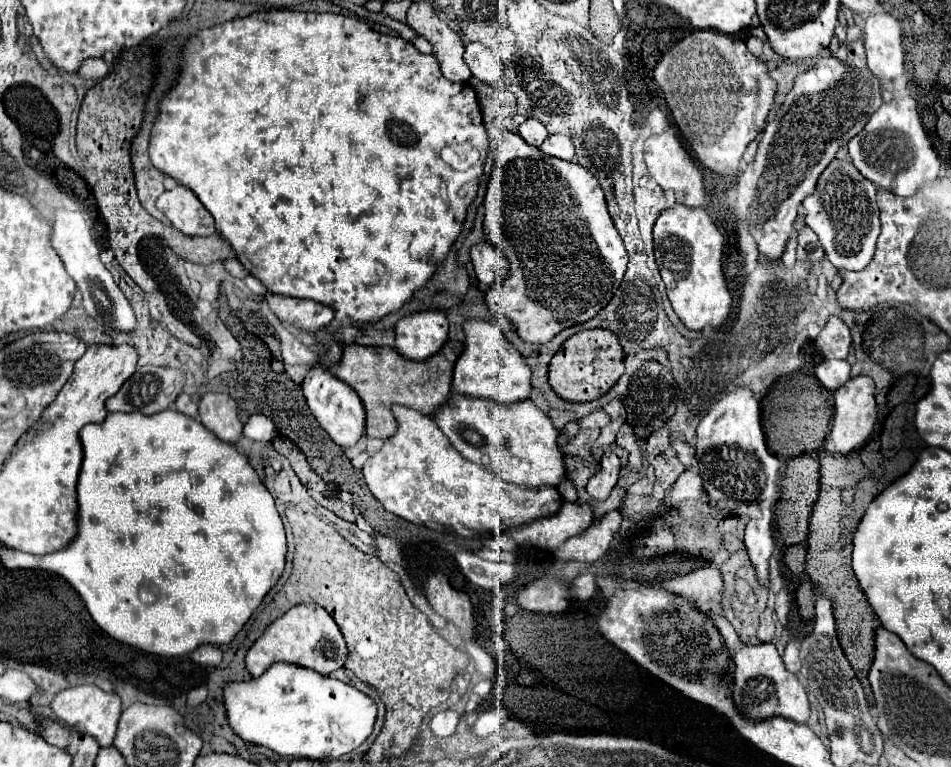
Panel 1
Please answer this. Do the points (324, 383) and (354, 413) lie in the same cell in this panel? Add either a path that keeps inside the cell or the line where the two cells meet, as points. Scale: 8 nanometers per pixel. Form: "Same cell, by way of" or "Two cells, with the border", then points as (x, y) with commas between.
Same cell, by way of (342, 394)

